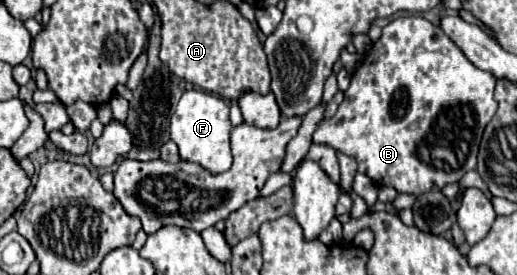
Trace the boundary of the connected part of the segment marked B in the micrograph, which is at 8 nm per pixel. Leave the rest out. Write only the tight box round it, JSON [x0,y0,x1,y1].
[312,16,496,194]

